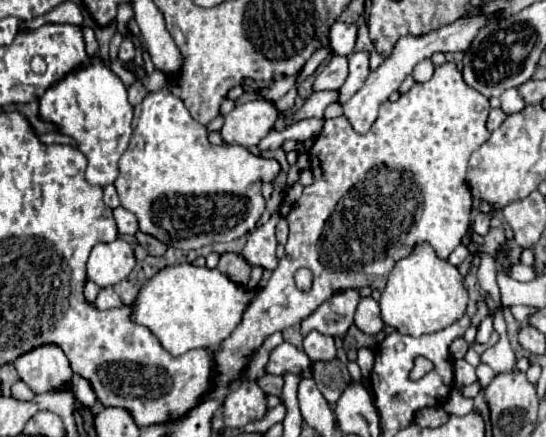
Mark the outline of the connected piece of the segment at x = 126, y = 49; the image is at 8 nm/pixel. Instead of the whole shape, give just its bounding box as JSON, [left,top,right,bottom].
[118,37,134,63]

